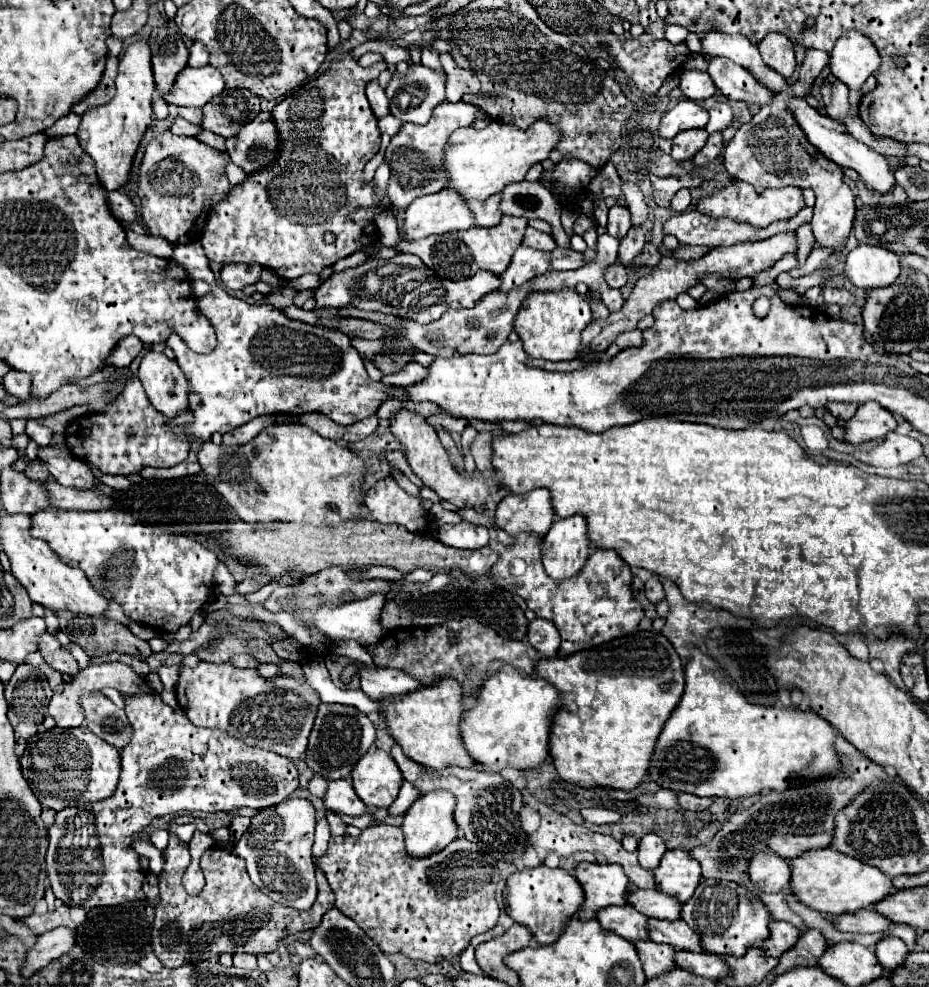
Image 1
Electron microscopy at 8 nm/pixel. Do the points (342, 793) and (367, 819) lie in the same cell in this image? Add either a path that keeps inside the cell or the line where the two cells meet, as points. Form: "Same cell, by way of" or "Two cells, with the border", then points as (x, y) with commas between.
Two cells, with the border (339, 814), (345, 814), (351, 817), (360, 817), (368, 813), (369, 810)

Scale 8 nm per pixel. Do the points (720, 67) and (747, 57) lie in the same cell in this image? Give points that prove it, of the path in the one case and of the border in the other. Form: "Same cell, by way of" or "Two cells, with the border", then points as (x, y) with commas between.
Two cells, with the border (712, 57), (729, 58), (735, 64), (746, 68), (747, 72), (750, 72), (755, 77), (755, 80), (764, 84), (765, 88), (768, 88), (774, 95)

